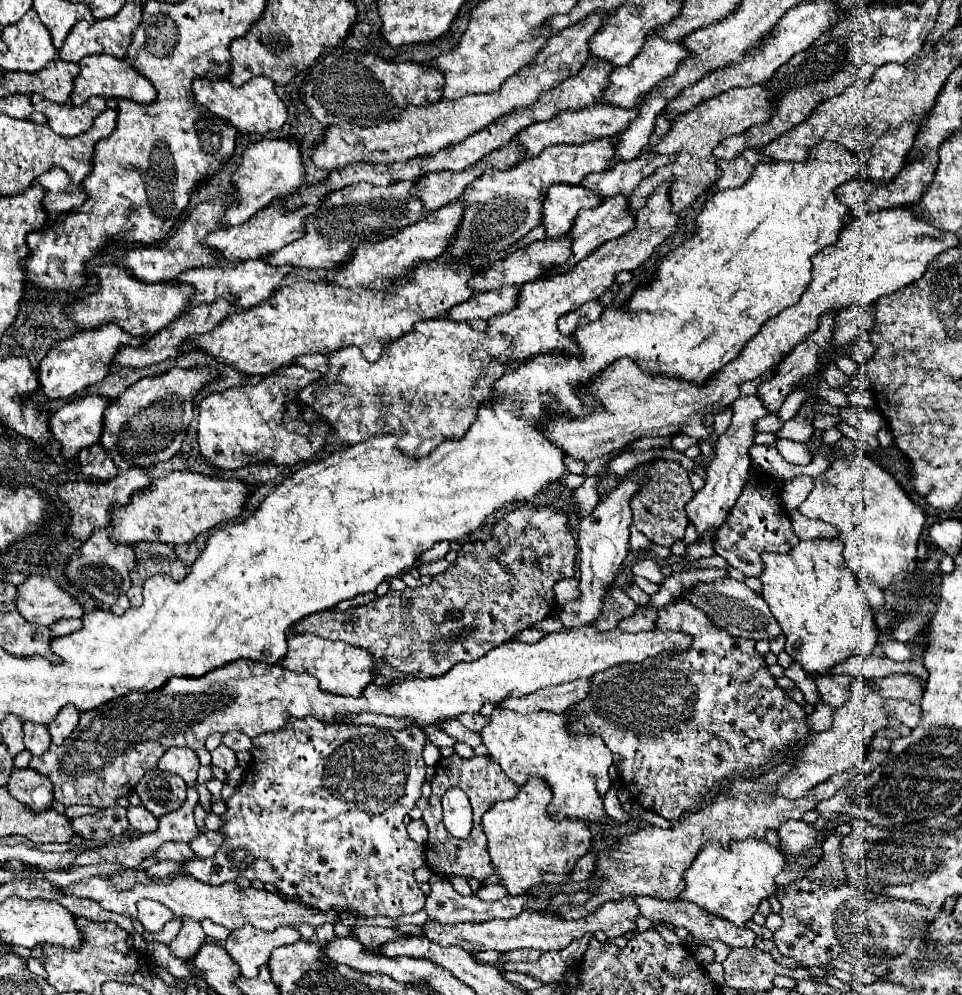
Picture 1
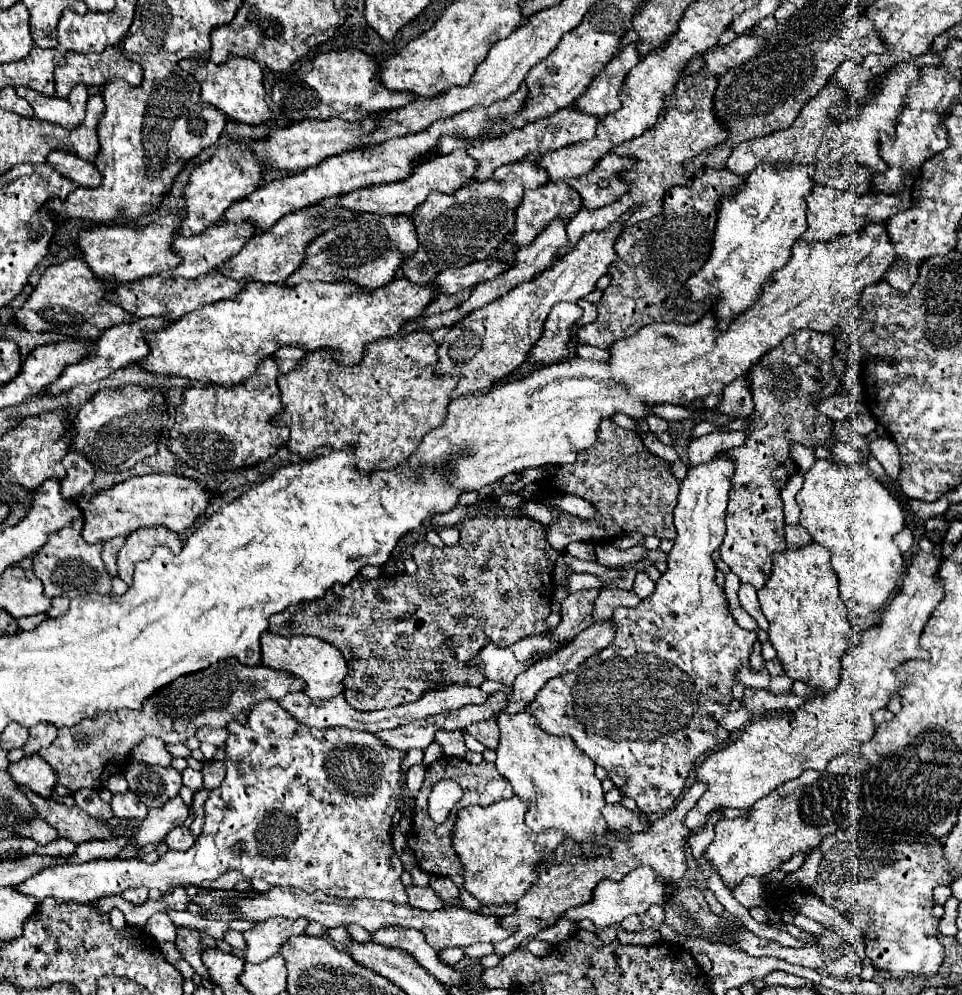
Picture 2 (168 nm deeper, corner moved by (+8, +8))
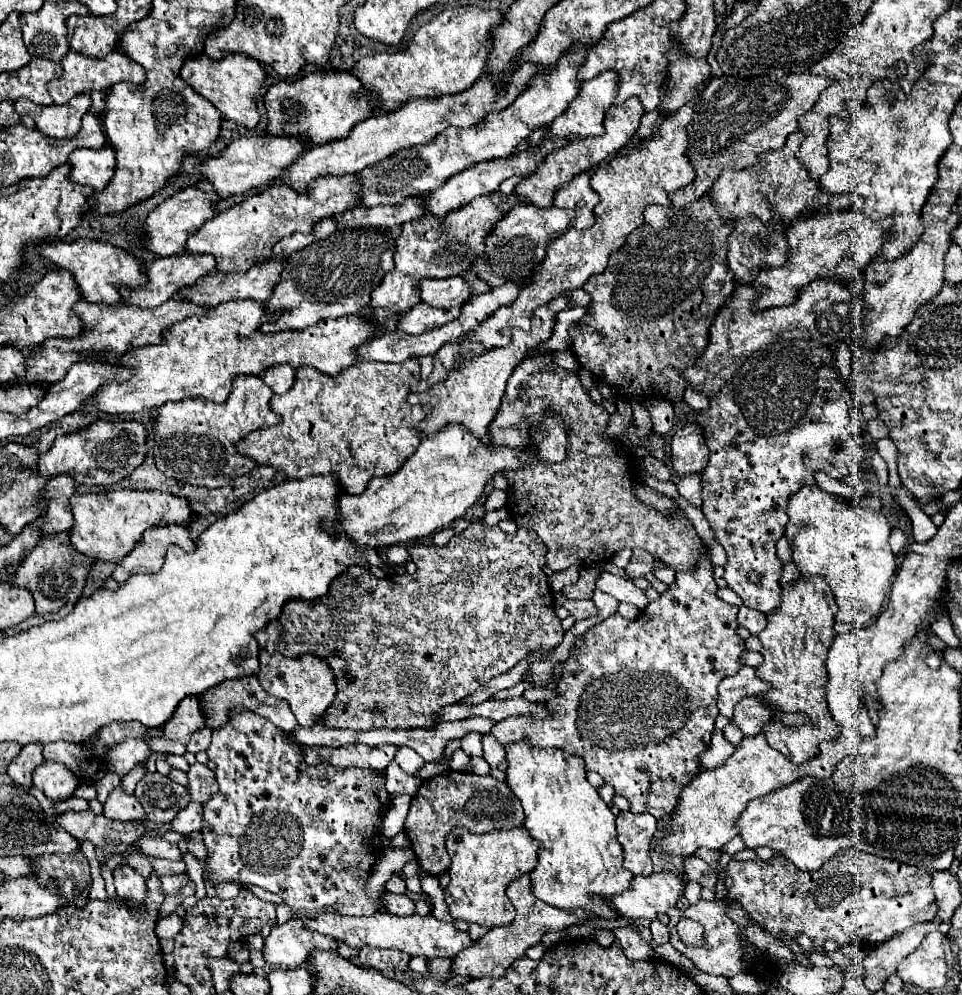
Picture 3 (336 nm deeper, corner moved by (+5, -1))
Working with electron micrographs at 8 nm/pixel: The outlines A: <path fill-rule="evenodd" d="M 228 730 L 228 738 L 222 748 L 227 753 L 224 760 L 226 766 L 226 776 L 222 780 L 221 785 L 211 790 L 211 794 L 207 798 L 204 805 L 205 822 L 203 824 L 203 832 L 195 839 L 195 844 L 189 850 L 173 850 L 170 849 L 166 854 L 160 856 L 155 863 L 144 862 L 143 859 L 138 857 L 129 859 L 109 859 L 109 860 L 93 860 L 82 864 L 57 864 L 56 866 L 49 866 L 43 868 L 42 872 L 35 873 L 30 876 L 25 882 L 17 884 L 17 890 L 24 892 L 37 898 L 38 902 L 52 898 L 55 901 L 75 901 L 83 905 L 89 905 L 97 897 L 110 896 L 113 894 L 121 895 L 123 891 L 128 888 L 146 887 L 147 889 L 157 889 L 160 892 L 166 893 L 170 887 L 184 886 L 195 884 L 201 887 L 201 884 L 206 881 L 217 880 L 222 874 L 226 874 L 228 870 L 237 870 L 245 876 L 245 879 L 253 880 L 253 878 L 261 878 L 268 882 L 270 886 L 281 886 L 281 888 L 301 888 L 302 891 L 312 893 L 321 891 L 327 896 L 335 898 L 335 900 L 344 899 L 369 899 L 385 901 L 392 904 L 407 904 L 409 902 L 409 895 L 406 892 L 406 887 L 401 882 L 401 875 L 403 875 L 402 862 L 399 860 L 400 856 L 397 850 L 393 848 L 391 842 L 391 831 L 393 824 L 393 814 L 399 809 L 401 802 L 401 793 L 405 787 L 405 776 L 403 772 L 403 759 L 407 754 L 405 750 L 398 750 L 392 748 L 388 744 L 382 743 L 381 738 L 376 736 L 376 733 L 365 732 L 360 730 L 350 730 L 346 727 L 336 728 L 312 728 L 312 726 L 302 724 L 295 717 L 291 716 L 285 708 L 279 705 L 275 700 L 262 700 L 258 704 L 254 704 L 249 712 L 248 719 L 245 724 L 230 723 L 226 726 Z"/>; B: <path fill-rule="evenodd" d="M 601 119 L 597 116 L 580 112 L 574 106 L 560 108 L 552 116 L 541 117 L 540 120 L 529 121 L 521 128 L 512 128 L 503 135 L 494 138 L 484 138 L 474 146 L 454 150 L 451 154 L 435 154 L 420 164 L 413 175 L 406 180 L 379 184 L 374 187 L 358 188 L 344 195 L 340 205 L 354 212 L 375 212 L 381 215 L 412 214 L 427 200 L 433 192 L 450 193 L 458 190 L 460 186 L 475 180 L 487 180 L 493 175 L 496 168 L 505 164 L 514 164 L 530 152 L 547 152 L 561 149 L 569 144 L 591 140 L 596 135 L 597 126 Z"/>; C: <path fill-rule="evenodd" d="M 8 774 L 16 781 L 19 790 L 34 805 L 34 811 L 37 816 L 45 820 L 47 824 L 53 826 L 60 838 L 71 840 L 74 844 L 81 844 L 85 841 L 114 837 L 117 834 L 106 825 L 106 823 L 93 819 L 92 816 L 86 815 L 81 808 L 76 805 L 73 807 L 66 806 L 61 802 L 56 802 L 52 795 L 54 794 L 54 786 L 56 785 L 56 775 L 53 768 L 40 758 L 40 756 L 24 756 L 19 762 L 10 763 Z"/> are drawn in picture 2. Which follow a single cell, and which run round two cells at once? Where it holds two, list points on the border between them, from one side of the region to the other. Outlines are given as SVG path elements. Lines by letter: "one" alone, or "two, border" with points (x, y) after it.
A: one
B: two, border (466, 148), (466, 151), (477, 163), (472, 173), (472, 178)
C: two, border (18, 785), (23, 784), (39, 795), (51, 797)

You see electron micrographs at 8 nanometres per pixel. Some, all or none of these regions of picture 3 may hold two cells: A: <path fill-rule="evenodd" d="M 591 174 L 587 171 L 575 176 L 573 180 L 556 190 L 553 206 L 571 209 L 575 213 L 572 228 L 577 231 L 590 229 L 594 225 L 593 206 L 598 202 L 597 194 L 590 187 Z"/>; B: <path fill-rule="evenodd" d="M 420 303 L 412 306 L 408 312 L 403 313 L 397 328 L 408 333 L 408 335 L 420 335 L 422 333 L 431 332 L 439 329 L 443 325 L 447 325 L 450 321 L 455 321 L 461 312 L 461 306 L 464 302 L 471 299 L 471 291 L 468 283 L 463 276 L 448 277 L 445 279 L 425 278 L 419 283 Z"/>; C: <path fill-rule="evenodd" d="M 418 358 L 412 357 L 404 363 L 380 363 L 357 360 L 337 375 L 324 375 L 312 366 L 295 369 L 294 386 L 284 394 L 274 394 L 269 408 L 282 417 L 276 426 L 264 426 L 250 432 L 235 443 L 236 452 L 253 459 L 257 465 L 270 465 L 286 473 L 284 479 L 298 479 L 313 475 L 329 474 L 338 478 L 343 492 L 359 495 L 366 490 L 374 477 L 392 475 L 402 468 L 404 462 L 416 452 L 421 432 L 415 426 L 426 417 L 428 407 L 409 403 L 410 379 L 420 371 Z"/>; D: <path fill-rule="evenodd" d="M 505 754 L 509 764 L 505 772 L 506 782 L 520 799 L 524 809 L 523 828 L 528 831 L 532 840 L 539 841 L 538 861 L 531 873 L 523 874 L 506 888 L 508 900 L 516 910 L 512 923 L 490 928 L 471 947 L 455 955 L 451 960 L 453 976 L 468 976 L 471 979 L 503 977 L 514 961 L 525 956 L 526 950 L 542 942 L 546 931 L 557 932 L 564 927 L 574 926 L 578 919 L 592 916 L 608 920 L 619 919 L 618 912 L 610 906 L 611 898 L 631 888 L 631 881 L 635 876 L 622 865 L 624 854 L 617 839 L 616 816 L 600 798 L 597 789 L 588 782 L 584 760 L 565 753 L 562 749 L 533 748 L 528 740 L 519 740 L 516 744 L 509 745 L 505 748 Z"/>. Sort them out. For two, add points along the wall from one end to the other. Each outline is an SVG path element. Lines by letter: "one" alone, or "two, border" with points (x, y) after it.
A: one
B: two, border (421, 302), (440, 308), (460, 307)
C: one
D: two, border (530, 873), (530, 892), (534, 896), (558, 908), (569, 911), (582, 909), (593, 915)

